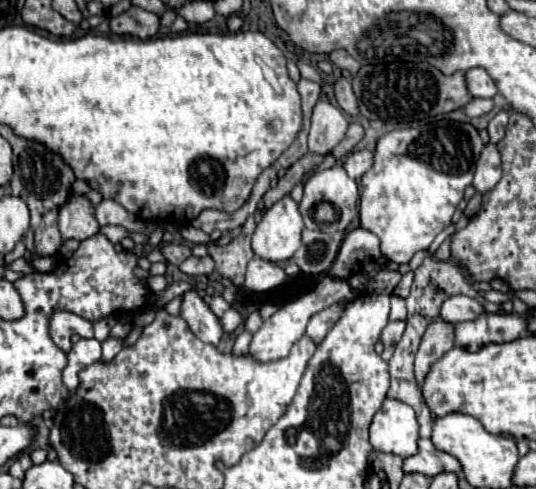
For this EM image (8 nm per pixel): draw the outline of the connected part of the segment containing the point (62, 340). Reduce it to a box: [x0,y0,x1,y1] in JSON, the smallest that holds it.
[49,310,93,352]

